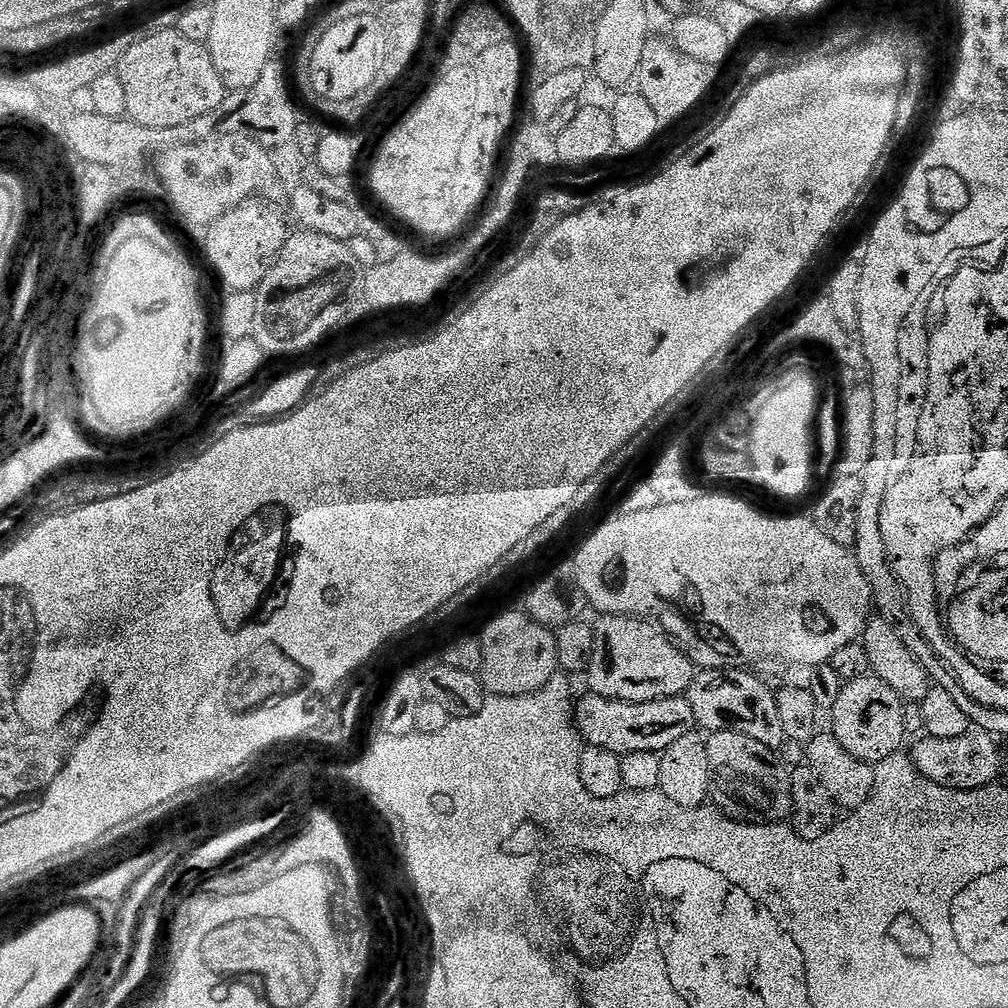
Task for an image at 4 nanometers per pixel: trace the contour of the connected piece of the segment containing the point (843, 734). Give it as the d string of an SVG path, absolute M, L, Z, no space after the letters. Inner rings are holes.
M869 674L857 680L847 681L842 694L838 694L838 702L830 709L830 716L832 716L830 731L833 736L838 738L838 742L842 742L842 746L846 746L846 750L850 750L850 754L854 754L854 758L875 766L881 760L890 758L905 747L903 745L906 740L905 705L905 701L901 700L898 694L894 694L894 690L890 690L890 686L886 686L886 682L882 682L877 676Z

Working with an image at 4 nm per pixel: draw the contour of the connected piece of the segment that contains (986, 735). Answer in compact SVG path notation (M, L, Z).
M973 730L958 738L934 738L925 735L917 739L910 749L916 769L930 782L950 790L978 790L997 783L1004 768L1004 756L1000 753L1001 741L991 732Z

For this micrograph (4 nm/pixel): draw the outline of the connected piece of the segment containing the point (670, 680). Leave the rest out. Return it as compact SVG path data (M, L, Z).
M604 616L601 621L598 651L586 673L595 695L607 700L654 702L687 693L697 665L655 623L631 616Z

